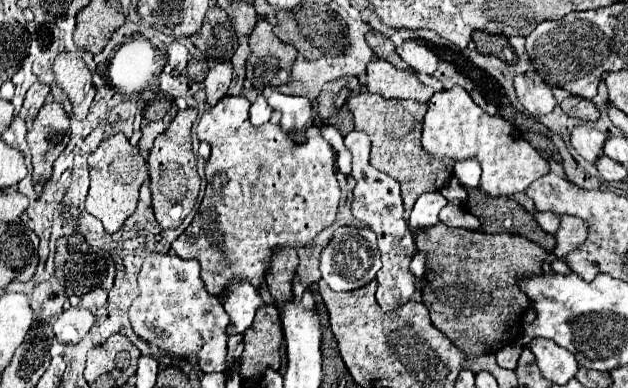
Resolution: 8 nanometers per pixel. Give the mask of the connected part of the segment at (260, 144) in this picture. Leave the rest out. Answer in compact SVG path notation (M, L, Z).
M223 97L215 107L207 109L197 125L201 141L211 143L211 157L205 165L207 189L201 207L191 225L171 243L171 249L181 259L197 259L201 265L201 281L211 295L219 295L231 277L247 277L253 285L263 283L267 257L277 247L305 247L319 231L335 221L339 203L339 183L335 177L335 151L313 129L307 133L307 143L295 143L281 125L265 123L261 127L249 121L251 103L245 97Z

